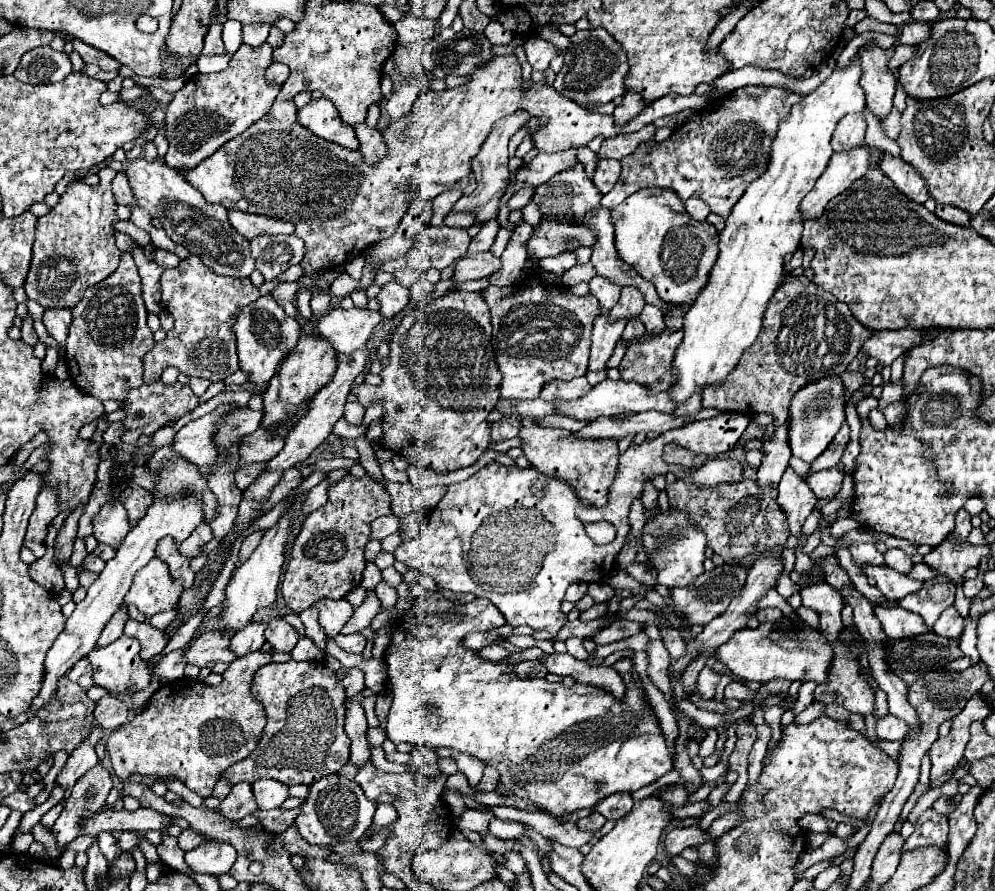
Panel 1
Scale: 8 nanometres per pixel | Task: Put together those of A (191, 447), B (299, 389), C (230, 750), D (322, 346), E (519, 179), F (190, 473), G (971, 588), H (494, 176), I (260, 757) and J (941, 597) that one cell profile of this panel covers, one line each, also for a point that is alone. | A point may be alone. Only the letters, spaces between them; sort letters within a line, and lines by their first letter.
A
B D
C
E
F
G
H
I
J

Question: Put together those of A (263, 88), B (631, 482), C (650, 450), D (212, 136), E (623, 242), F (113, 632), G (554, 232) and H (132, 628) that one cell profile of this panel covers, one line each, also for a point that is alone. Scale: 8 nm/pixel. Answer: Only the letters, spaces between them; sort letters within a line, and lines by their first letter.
A D
B C
E
F
G
H

